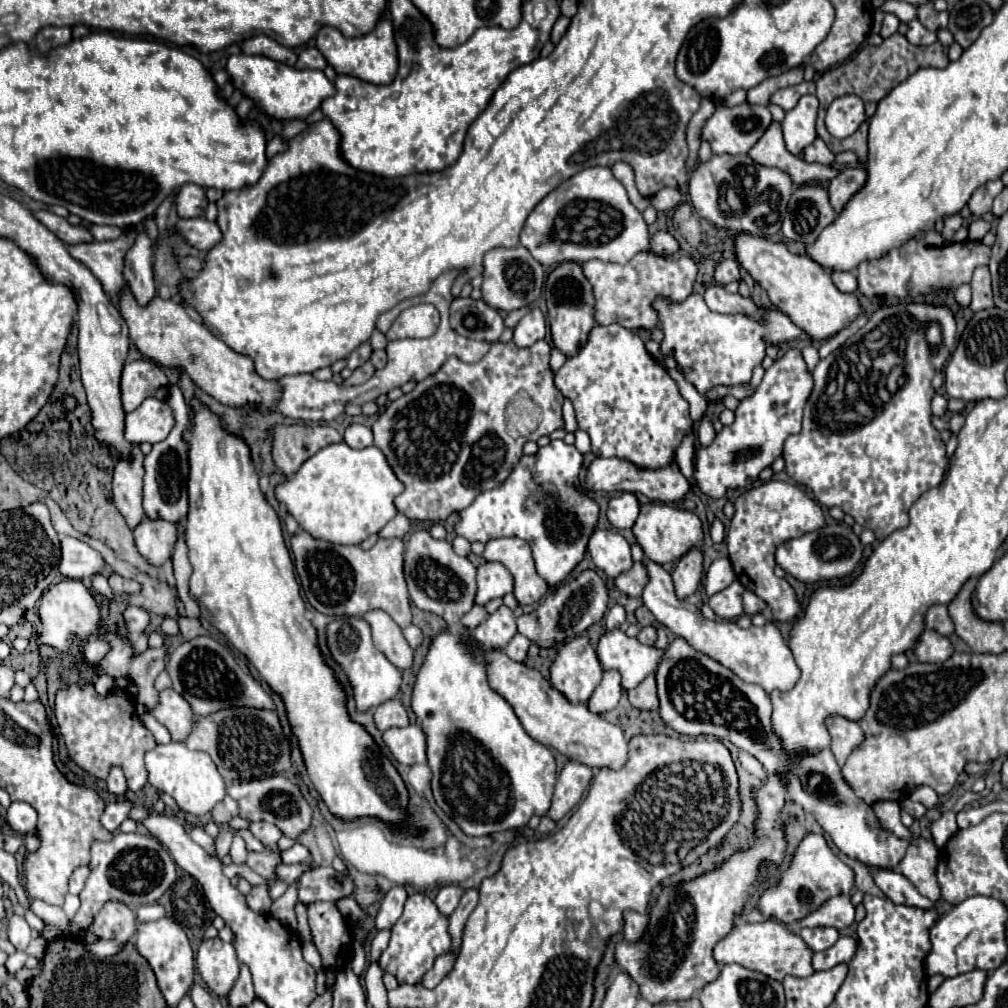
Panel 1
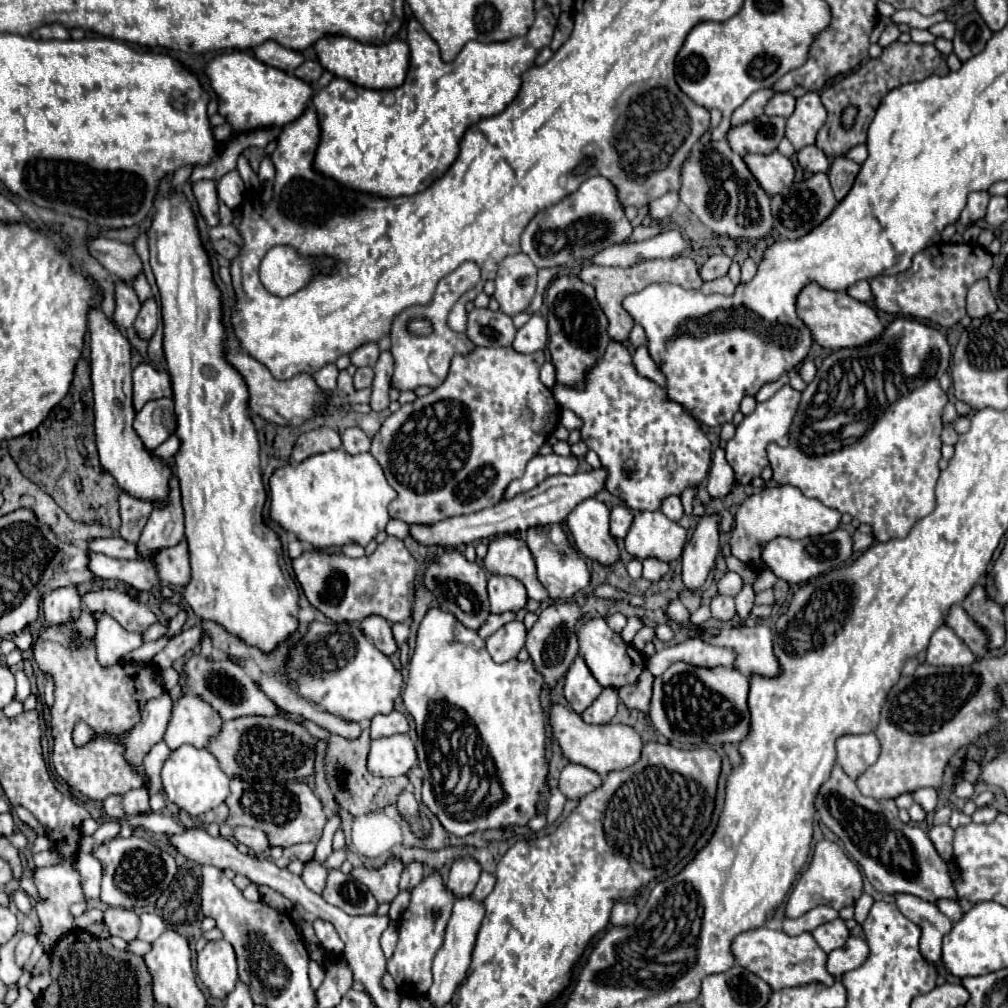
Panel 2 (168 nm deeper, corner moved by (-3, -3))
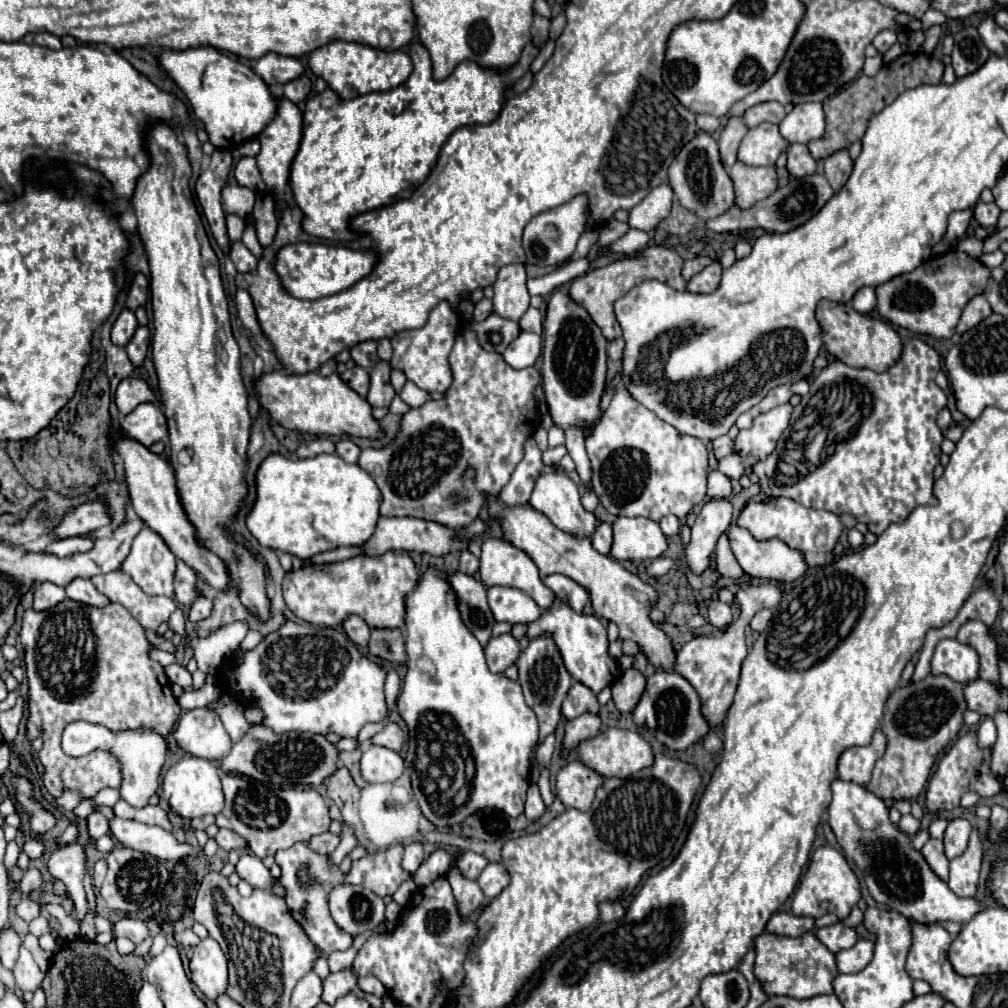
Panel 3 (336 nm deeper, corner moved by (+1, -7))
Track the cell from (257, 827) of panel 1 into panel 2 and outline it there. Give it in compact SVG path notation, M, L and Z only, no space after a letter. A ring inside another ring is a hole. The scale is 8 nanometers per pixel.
M236 827L234 829L234 839L242 845L246 845L252 853L260 855L266 853L270 849L268 845L268 837L264 835L264 831L260 829L252 829L252 827Z

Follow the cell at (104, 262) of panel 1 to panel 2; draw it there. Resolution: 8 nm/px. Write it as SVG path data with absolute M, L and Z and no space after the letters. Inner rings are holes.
M116 281L116 311L114 311L114 323L120 329L128 329L134 325L134 319L140 311L140 301L132 289L132 285L126 285L122 281Z

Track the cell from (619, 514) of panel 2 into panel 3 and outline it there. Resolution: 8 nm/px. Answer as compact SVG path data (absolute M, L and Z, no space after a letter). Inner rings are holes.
M600 523L596 535L592 537L592 545L598 553L608 555L612 549L612 523Z

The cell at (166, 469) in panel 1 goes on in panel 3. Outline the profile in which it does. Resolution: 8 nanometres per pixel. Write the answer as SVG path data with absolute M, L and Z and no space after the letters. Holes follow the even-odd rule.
M144 527L136 535L130 555L120 565L120 571L130 575L148 595L174 595L172 575L176 571L176 555L150 527Z

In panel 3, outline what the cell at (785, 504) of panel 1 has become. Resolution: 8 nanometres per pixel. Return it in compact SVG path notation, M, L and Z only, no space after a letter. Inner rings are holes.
M778 497L778 499L766 499L766 501L748 501L742 513L736 519L738 527L744 527L752 533L754 539L772 539L778 537L780 541L788 543L794 549L804 551L806 563L810 567L816 565L826 565L832 561L832 547L836 545L840 533L842 533L842 523L838 515L830 511L816 511L808 509L792 499Z

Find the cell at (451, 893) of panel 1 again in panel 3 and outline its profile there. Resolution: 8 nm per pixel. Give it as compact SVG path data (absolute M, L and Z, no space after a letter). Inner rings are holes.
M464 851L456 857L454 867L460 871L460 875L464 875L466 879L478 879L478 875L482 873L482 869L488 865L486 857L472 853L472 851Z

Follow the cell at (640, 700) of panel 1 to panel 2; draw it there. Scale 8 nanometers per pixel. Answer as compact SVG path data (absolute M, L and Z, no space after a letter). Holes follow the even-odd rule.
M644 669L640 673L640 679L634 685L618 689L620 701L628 709L638 709L642 713L648 713L648 705L650 705L650 697L652 697L652 681L654 681L654 675L648 669Z

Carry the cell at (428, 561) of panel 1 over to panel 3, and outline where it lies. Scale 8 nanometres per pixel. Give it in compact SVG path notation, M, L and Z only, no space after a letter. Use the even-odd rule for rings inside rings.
M450 573L446 581L452 585L458 601L458 611L462 615L464 625L474 633L474 637L486 645L492 635L494 617L486 601L486 587L472 575L466 573Z

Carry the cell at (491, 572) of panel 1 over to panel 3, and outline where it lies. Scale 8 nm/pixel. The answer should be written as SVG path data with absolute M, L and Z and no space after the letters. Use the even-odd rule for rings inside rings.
M488 587L488 605L496 621L508 621L512 625L532 623L542 615L538 605L514 587Z

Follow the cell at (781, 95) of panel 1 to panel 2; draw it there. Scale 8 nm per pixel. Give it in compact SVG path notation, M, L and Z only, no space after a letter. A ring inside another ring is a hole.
M774 93L772 99L764 107L764 113L770 117L778 115L778 117L788 119L794 111L794 103L796 103L796 99L790 93Z

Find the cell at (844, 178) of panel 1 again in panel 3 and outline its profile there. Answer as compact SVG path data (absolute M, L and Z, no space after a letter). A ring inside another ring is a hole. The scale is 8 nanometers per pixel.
M844 149L844 151L836 151L836 155L830 155L824 161L824 173L834 193L838 193L852 173L852 159L848 157L848 151Z

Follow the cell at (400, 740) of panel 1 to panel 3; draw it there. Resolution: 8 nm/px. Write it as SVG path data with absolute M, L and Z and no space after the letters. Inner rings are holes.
M368 745L362 753L360 773L368 783L388 783L396 781L406 769L406 761L398 751L380 745Z

